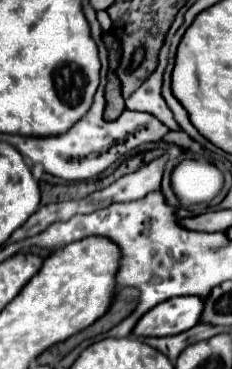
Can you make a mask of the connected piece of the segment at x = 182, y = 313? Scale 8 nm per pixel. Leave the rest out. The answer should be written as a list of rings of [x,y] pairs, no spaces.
[[[170,298],[148,310],[134,326],[134,336],[172,336],[198,324],[202,298]]]

